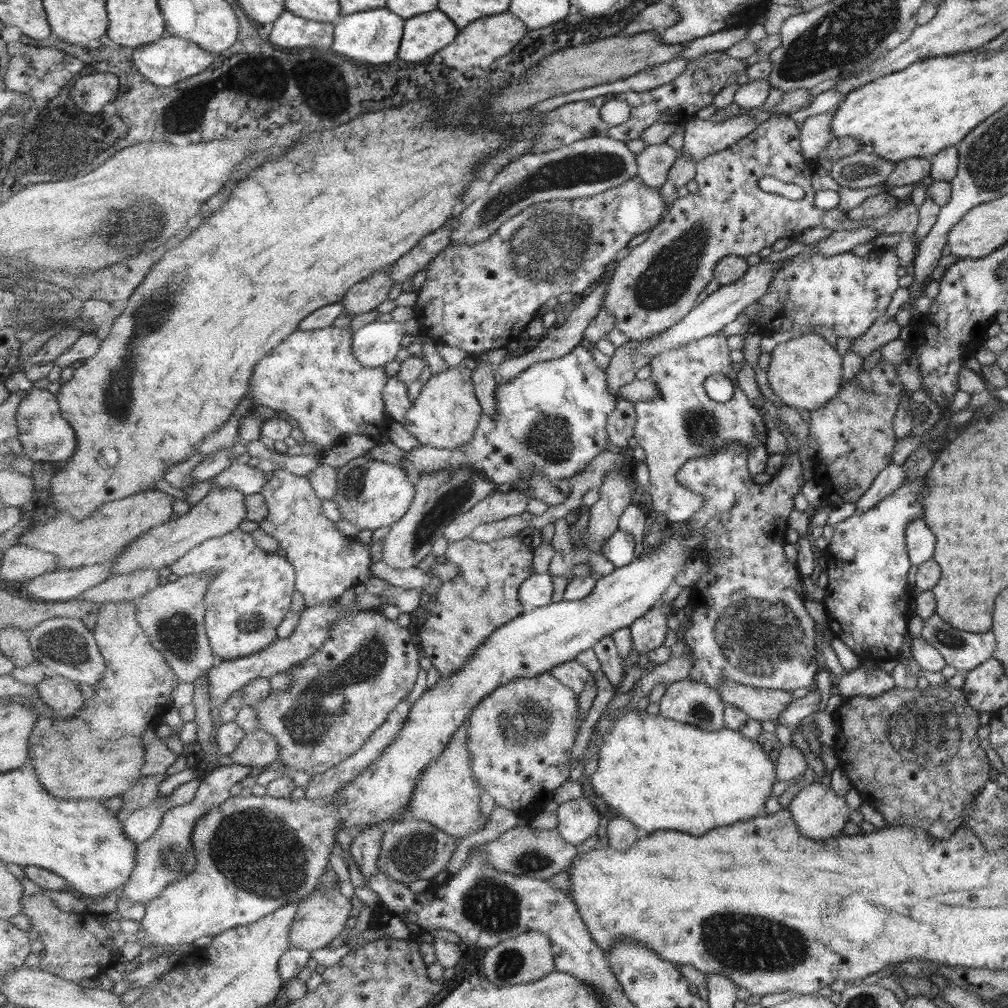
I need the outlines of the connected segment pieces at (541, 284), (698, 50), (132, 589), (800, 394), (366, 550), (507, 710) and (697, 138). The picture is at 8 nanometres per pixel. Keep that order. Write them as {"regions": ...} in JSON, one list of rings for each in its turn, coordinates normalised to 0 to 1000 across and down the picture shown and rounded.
{"regions":[[[[633,174],[620,184],[587,196],[530,202],[502,220],[482,239],[472,243],[446,243],[424,266],[423,280],[415,290],[411,308],[413,315],[421,320],[420,332],[435,340],[458,345],[469,355],[478,357],[480,351],[514,337],[548,294],[554,296],[560,290],[575,292],[587,288],[601,272],[601,266],[613,258],[613,250],[622,246],[627,236],[653,225],[664,207],[657,188],[645,186]]],[[[728,26],[696,38],[690,38],[690,40],[683,43],[683,47],[679,47],[679,51],[675,53],[675,58],[691,59],[700,53],[720,51],[730,42],[740,39],[741,32],[742,30],[739,28]]],[[[135,565],[130,569],[121,569],[108,574],[103,579],[86,585],[80,593],[87,597],[110,597],[138,595],[144,589],[159,581],[157,565]]],[[[798,331],[786,334],[767,346],[761,371],[764,389],[771,395],[771,401],[790,408],[806,409],[817,403],[835,386],[835,355],[815,332]]],[[[273,466],[260,490],[269,508],[259,524],[273,533],[285,547],[284,554],[295,566],[295,585],[302,591],[305,602],[327,599],[347,583],[374,573],[369,538],[361,539],[352,532],[337,528],[335,520],[321,510],[320,495],[306,473],[288,466]]],[[[547,666],[539,670],[516,672],[496,681],[480,692],[466,712],[466,743],[470,747],[470,768],[476,783],[486,786],[494,800],[526,812],[549,800],[548,790],[566,772],[567,749],[575,732],[579,712],[575,710],[574,688],[565,685]]],[[[740,113],[712,122],[687,117],[681,122],[681,135],[675,153],[688,156],[692,161],[730,143],[742,135],[744,130],[748,131],[752,122],[754,121]]]]}

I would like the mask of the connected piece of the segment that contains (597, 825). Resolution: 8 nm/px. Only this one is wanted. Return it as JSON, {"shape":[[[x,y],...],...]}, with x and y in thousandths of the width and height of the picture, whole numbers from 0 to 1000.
{"shape":[[[583,792],[558,797],[554,803],[554,822],[563,835],[575,841],[587,829],[596,827],[597,809]]]}

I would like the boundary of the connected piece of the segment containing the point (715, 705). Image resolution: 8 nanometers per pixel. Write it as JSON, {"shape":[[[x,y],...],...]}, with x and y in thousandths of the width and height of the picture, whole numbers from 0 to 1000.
{"shape":[[[678,673],[666,679],[656,695],[656,708],[677,716],[693,721],[700,725],[712,725],[720,722],[720,698],[712,685],[706,684],[701,678]]]}

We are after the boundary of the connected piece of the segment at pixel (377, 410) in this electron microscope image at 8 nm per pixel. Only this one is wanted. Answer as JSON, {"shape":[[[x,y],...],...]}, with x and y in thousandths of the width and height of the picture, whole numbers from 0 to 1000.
{"shape":[[[326,323],[315,327],[293,329],[281,342],[258,358],[250,373],[248,392],[252,394],[252,406],[244,409],[240,421],[238,438],[247,441],[261,433],[260,420],[256,418],[256,405],[268,403],[274,407],[284,408],[299,421],[303,432],[299,442],[313,442],[315,449],[323,449],[350,435],[350,432],[365,432],[374,438],[386,433],[387,420],[391,418],[385,410],[385,402],[381,396],[387,371],[383,364],[365,364],[352,350],[352,329],[347,324]]]}

